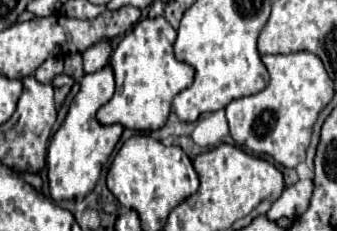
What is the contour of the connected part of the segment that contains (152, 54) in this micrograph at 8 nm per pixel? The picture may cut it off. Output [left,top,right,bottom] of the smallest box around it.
[97,17,195,131]

